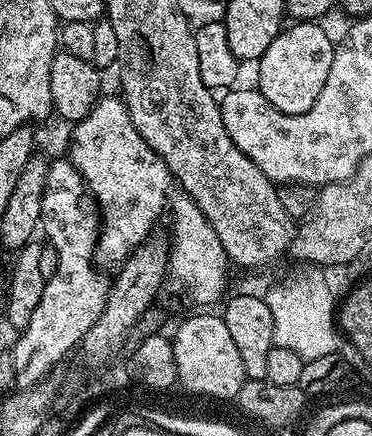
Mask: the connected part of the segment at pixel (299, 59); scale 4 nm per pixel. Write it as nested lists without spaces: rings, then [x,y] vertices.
[[[294,22],[283,27],[278,37],[264,50],[256,62],[258,68],[257,91],[262,93],[278,112],[284,114],[304,114],[312,110],[324,82],[328,82],[328,70],[332,70],[332,58],[336,47],[328,33],[318,22]]]

